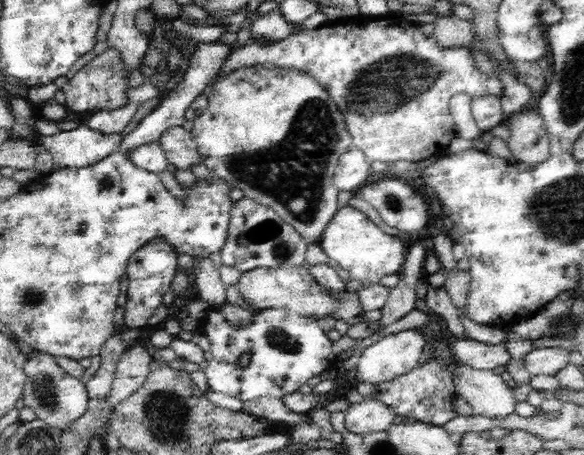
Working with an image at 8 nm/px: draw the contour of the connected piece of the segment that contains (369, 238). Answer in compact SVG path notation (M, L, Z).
M348 205L337 210L321 236L321 249L330 257L332 264L348 270L351 278L361 281L364 287L378 283L386 275L398 273L404 264L408 247L404 236L384 233L364 212Z

